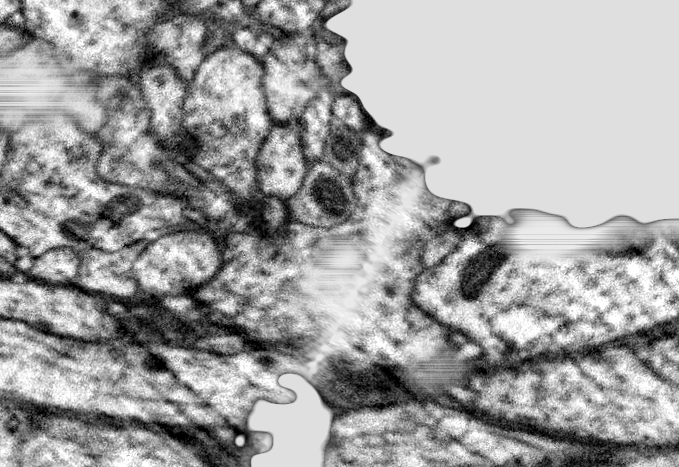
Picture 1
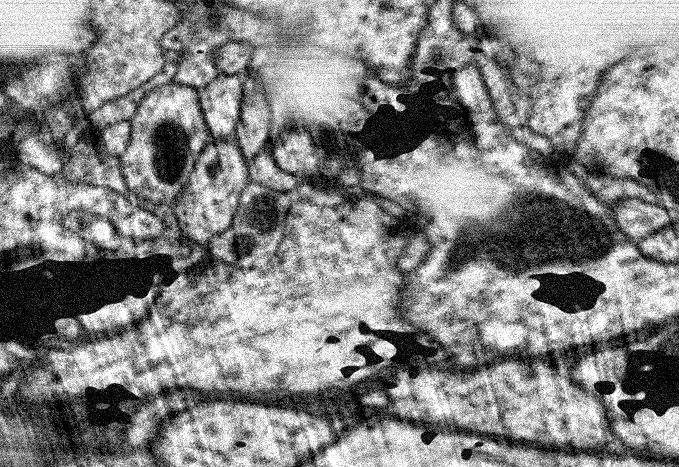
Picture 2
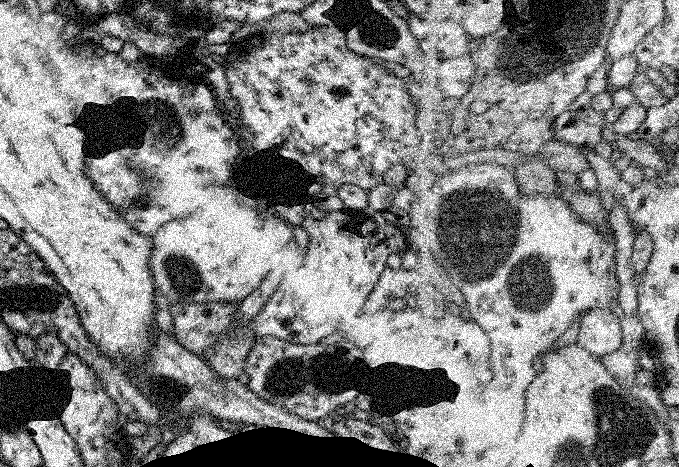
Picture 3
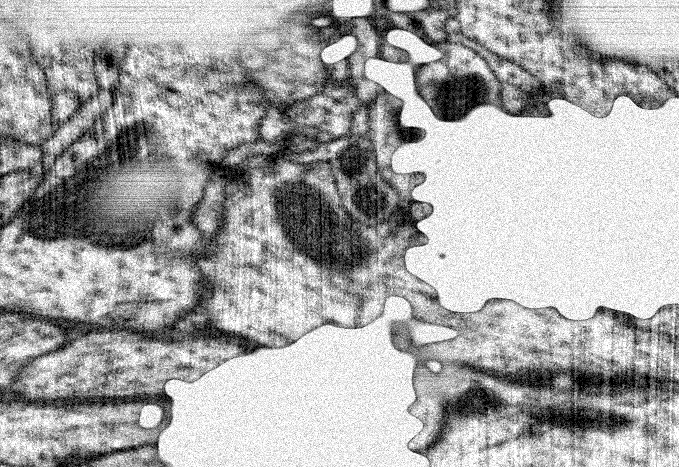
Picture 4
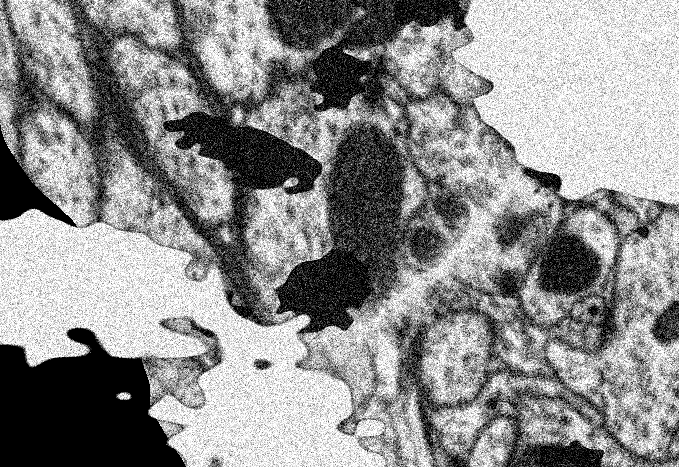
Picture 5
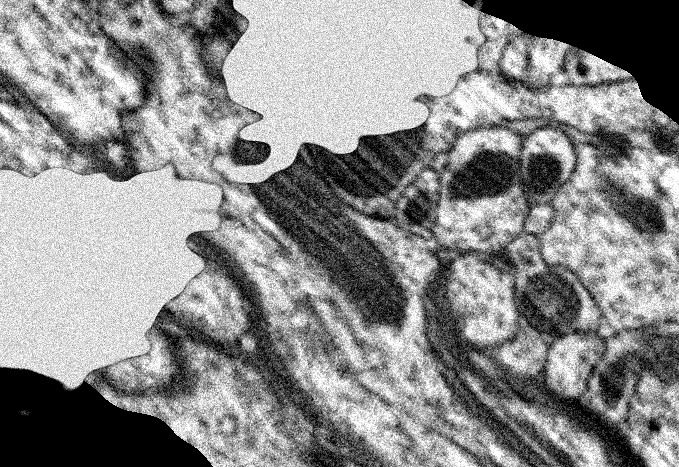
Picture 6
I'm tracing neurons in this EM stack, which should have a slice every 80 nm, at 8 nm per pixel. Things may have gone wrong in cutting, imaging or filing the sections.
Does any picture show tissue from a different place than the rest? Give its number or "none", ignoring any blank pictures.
3

